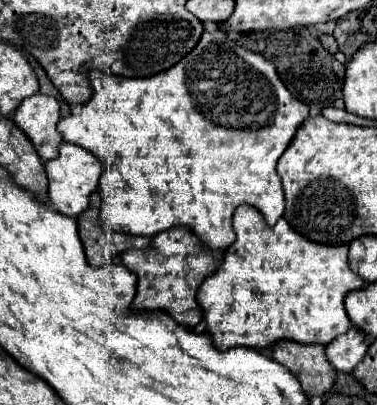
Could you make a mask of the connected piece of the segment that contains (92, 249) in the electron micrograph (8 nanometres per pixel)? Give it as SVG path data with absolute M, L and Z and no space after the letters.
M99 192L91 194L91 202L85 212L77 216L79 236L87 254L87 262L91 266L107 266L119 256L121 250L129 248L129 236L121 236L115 232L105 230L99 220L99 206L101 206Z

